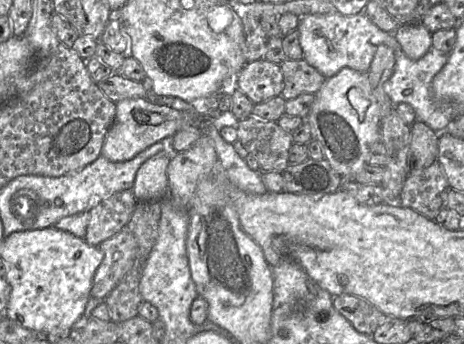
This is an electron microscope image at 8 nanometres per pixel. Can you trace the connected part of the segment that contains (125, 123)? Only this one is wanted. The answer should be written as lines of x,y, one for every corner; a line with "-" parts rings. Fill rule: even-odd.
148,98
123,99
116,103
115,120
105,136
101,155
112,162
129,161
157,142
169,142
176,132
187,125
201,130
201,125
205,122
213,122
219,131
224,126
237,128
239,123
231,111
216,112
212,118
212,121
207,121
196,110
194,112
179,111
151,102

